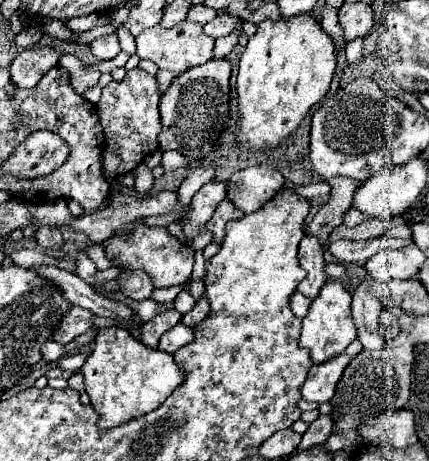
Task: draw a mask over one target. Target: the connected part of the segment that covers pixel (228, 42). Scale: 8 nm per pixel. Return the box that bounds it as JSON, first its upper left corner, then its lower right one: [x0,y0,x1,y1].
[214,31,238,59]

